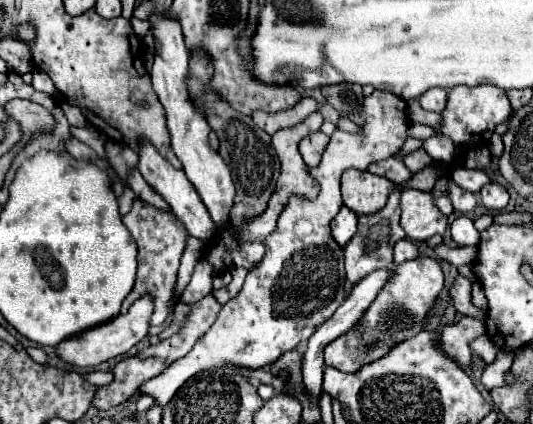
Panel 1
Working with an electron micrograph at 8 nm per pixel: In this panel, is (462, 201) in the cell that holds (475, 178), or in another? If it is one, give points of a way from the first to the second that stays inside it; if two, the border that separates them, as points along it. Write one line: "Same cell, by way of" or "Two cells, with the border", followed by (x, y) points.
Two cells, with the border (449, 178), (451, 178), (462, 190), (467, 190), (472, 192), (472, 194), (477, 195)

